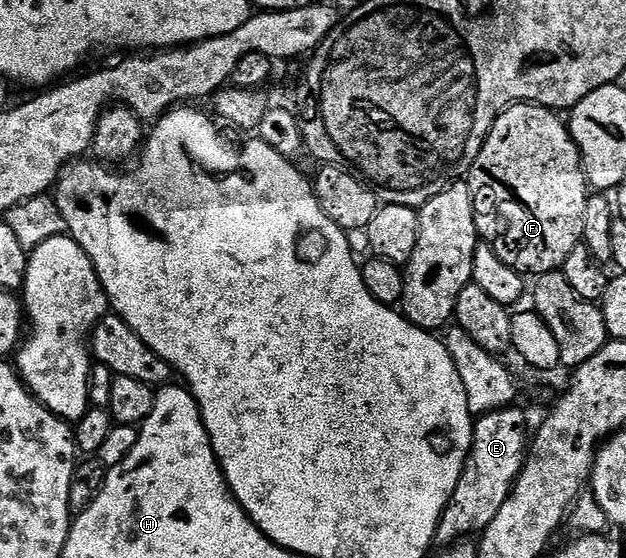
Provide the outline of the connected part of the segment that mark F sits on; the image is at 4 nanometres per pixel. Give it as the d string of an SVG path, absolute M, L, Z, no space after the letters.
M520 103L509 106L493 123L493 127L489 131L489 135L477 155L477 159L471 164L470 170L465 177L467 185L471 188L471 194L473 195L475 222L477 223L477 231L479 232L480 238L482 238L486 244L491 245L493 251L497 251L499 258L505 263L509 263L509 267L513 267L517 272L524 275L554 273L562 270L565 259L569 259L569 251L573 251L581 244L583 232L585 231L585 203L589 196L587 172L583 170L583 160L579 154L577 143L571 137L568 122L564 120L564 118L562 121L559 117L562 116L560 116L556 110L547 109L543 105Z

